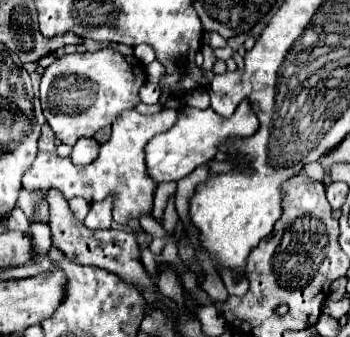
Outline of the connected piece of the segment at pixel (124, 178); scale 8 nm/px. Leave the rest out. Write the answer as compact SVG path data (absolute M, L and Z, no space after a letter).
M172 108L160 110L156 114L140 114L136 110L124 110L112 124L112 136L106 144L102 144L96 162L88 166L76 166L70 162L70 156L60 158L56 152L38 152L32 166L24 172L22 184L28 190L42 190L42 192L56 186L66 198L82 196L88 202L114 196L114 222L124 226L130 218L140 218L142 214L152 212L156 184L146 174L144 146L156 134L170 130L176 124L176 118L178 112Z

